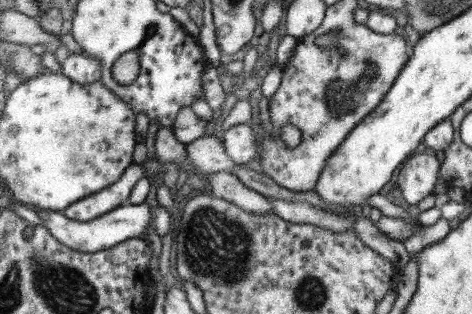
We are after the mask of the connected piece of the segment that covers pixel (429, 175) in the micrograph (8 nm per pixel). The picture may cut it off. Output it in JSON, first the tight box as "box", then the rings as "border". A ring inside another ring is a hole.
{"box":[396,151,439,204],"border":[[[424,151],[416,155],[408,157],[408,160],[402,164],[399,175],[396,176],[396,188],[401,192],[400,199],[403,203],[417,204],[425,196],[431,194],[438,178],[439,163],[435,155],[432,152]]]}

